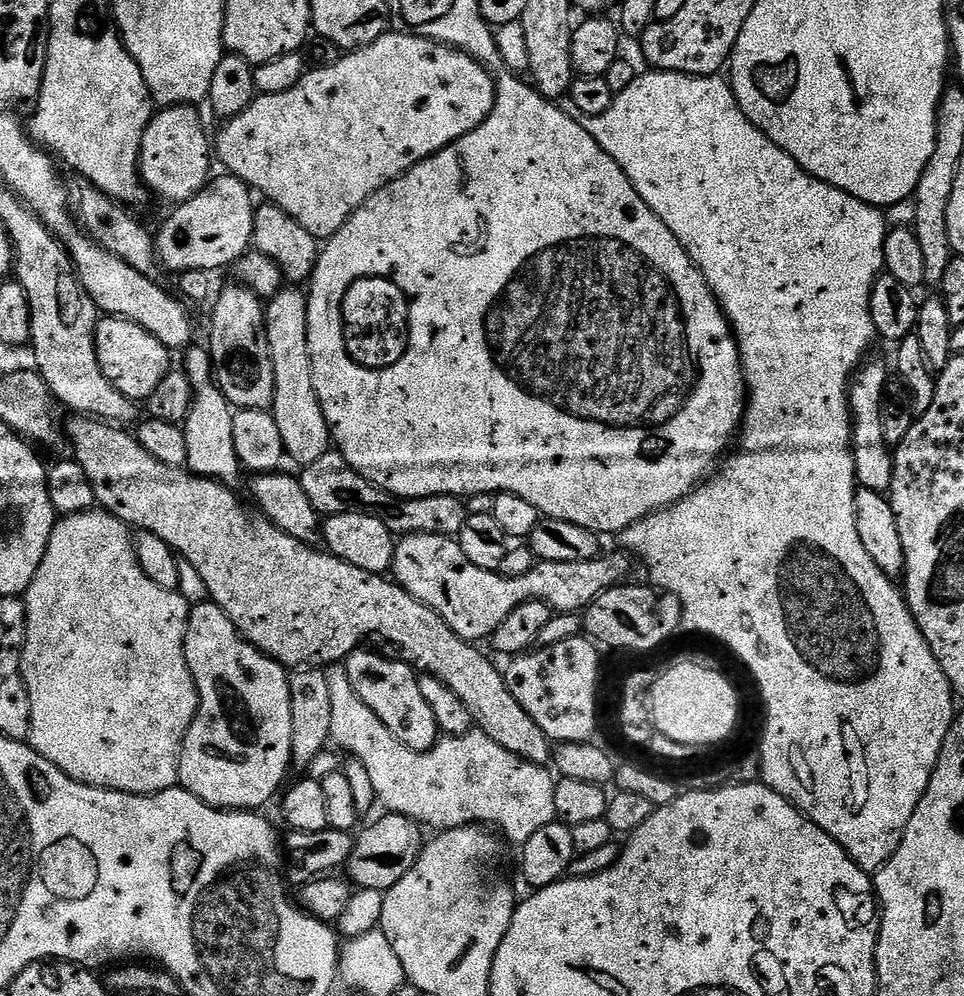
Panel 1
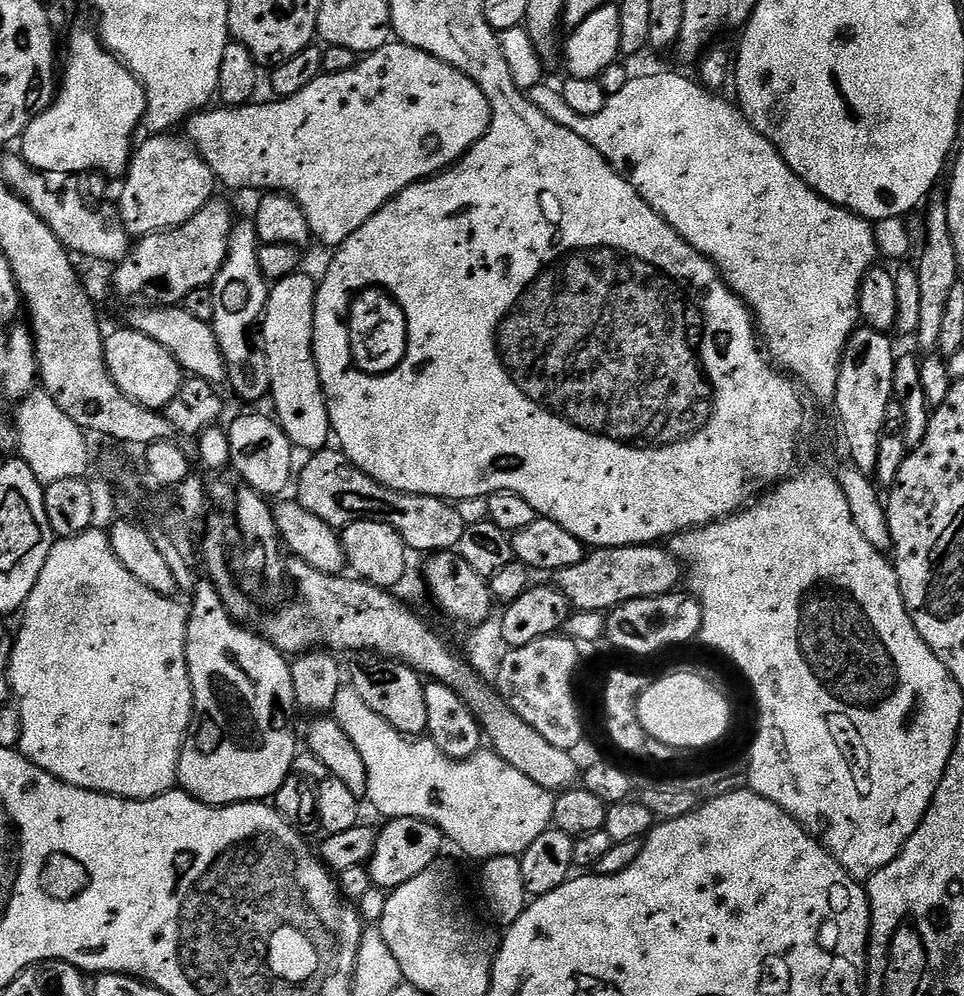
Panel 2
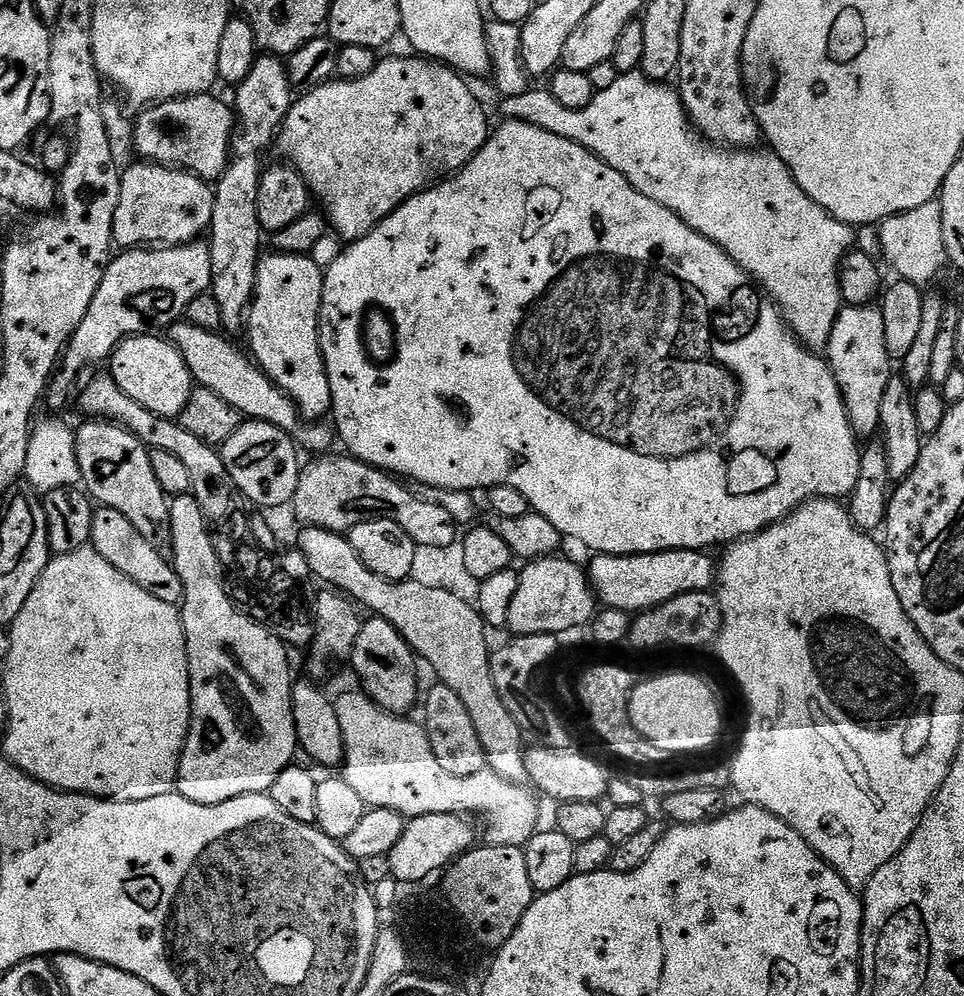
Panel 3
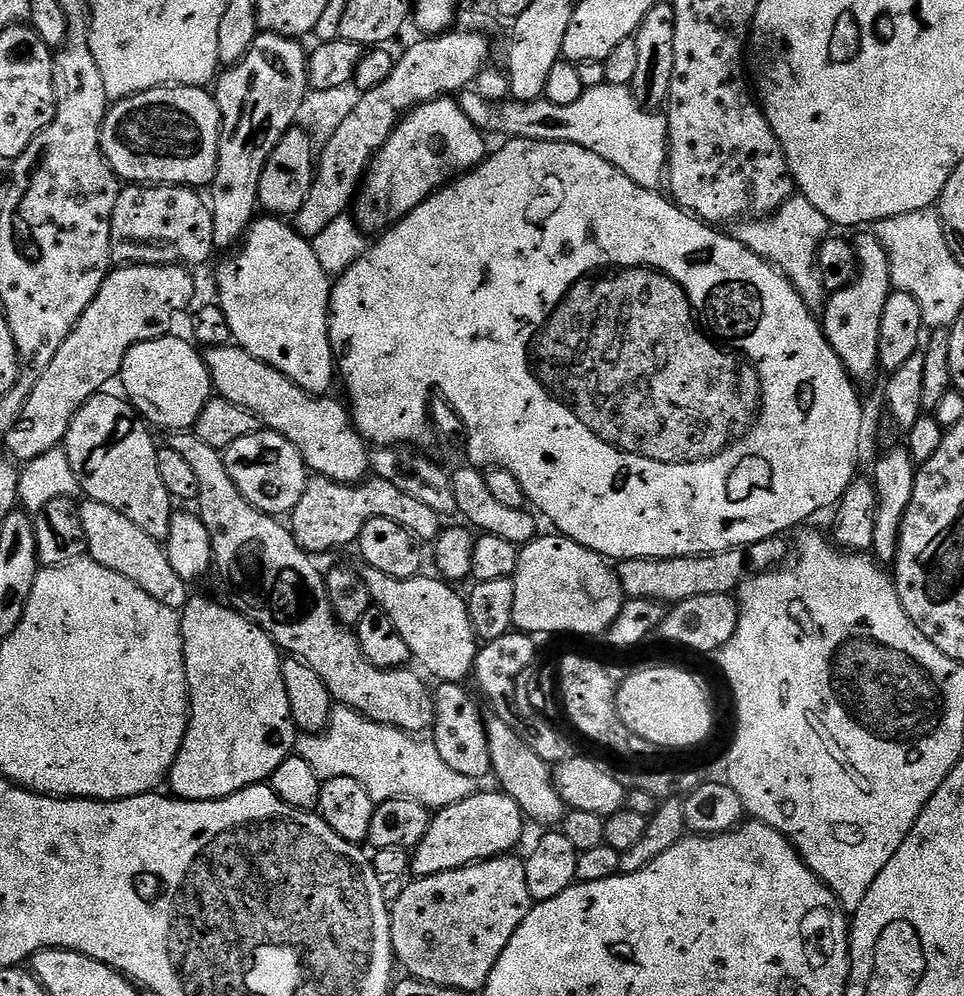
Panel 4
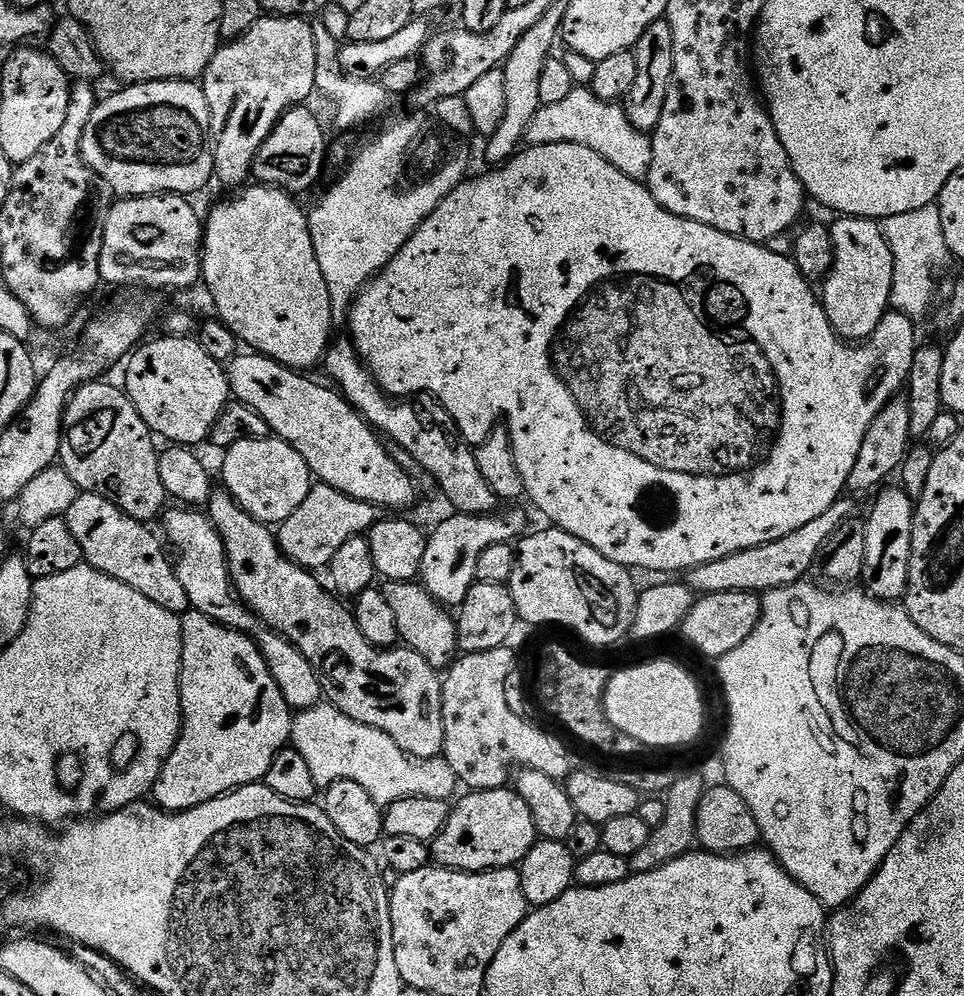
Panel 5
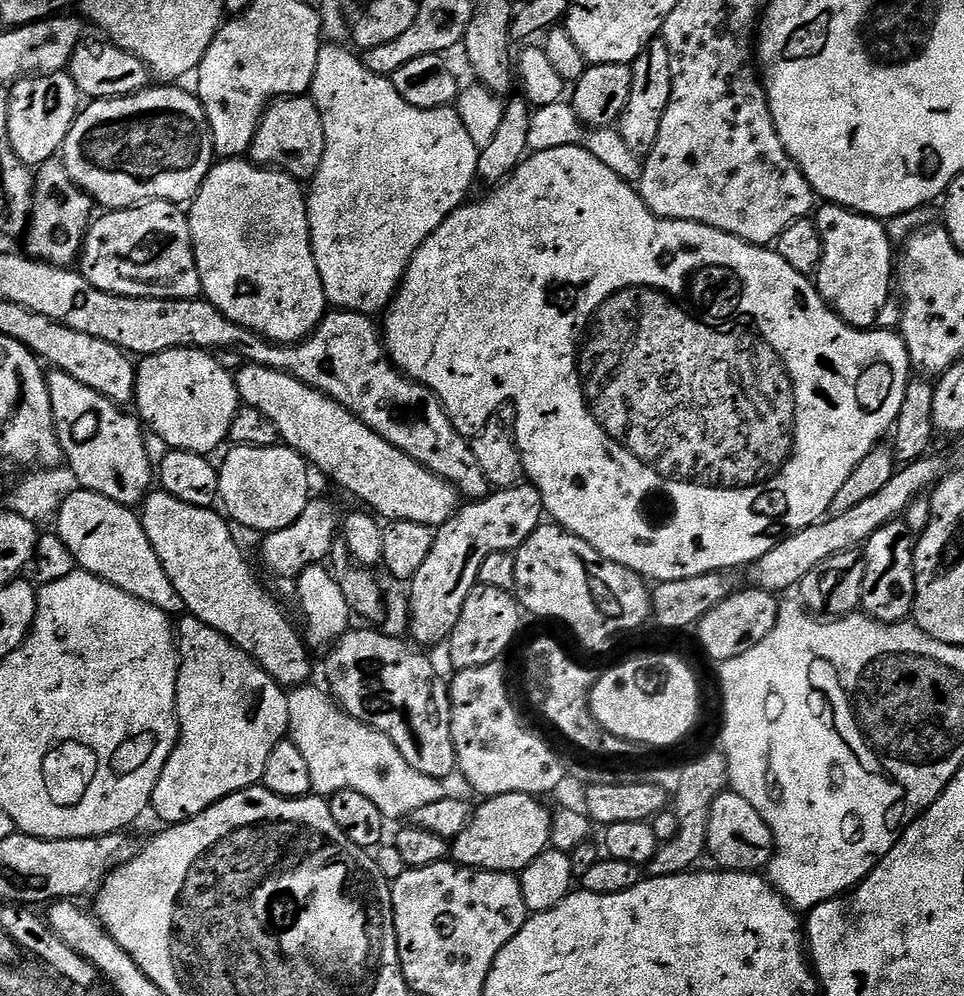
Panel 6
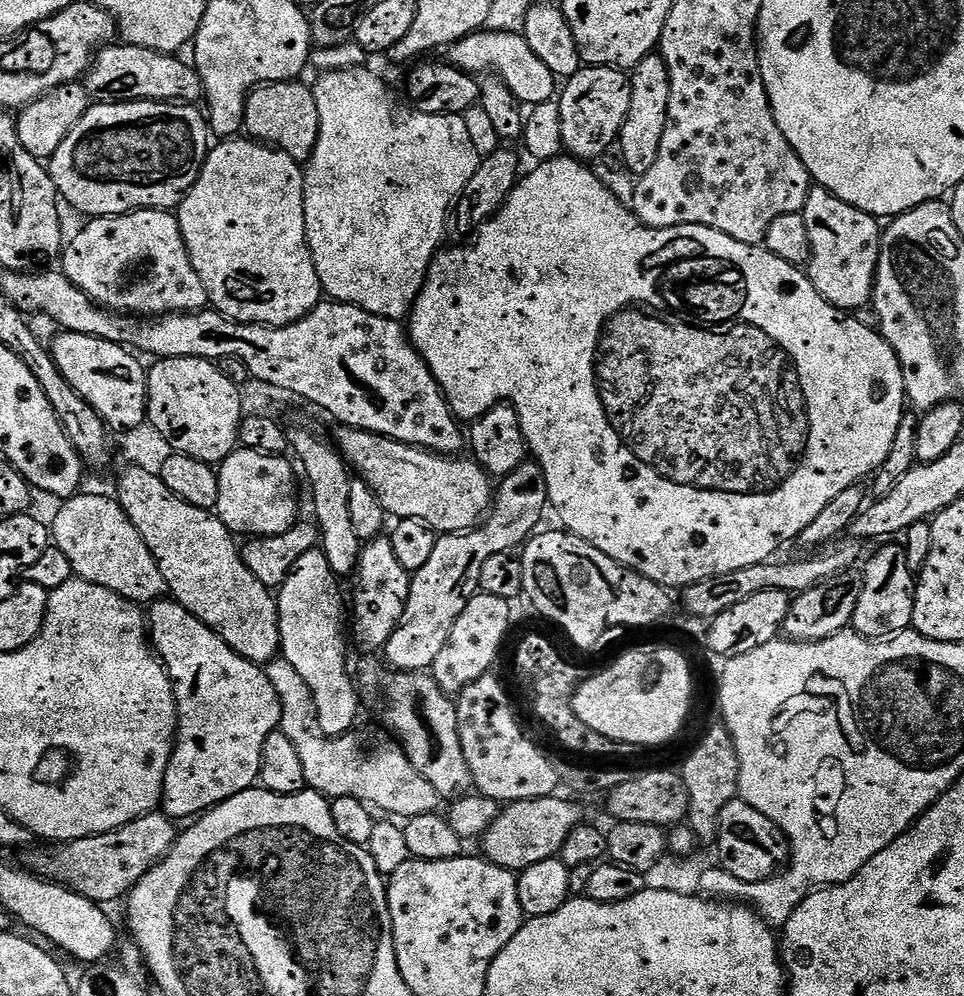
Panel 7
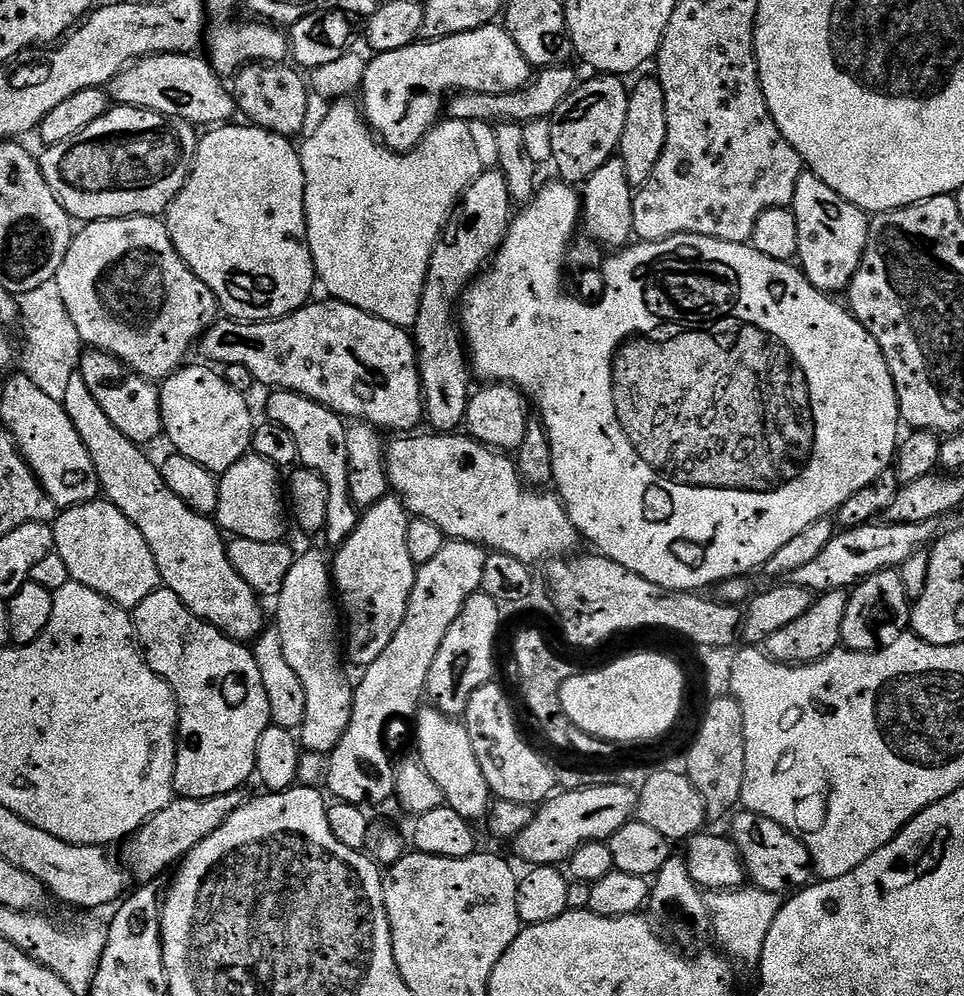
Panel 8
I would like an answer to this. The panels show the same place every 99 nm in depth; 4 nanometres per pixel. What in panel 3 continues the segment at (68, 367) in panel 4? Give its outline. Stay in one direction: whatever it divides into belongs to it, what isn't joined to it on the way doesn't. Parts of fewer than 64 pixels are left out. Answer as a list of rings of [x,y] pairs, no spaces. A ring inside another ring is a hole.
[[[204,242],[141,246],[121,251],[108,261],[98,294],[94,294],[94,302],[90,302],[86,318],[82,318],[78,330],[70,337],[68,347],[62,353],[58,371],[50,381],[50,395],[46,404],[52,408],[66,407],[68,399],[77,395],[87,368],[103,360],[105,363],[112,351],[128,336],[143,336],[157,330],[171,329],[184,316],[186,306],[211,289],[210,247],[207,243],[200,243]]]

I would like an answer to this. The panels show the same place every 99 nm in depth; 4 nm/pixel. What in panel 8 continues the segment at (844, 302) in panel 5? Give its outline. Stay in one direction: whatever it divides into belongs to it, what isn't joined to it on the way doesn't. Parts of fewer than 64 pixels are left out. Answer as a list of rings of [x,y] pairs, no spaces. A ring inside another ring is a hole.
[[[807,170],[798,178],[798,186],[794,186],[794,198],[790,207],[798,222],[798,264],[804,277],[819,292],[843,293],[854,278],[868,245],[869,213],[846,202],[846,198],[830,190],[826,182]]]

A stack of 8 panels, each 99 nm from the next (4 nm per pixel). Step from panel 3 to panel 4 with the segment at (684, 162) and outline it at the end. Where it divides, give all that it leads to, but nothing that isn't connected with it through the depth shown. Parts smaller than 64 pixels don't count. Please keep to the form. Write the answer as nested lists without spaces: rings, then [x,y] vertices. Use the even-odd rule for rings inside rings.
[[[605,82],[602,86],[586,88],[582,98],[578,98],[578,102],[572,103],[571,106],[554,106],[554,102],[543,98],[530,102],[511,98],[507,100],[482,100],[472,90],[459,93],[458,99],[466,118],[470,118],[480,132],[485,134],[501,132],[501,137],[517,140],[566,142],[574,146],[582,146],[586,150],[598,154],[598,158],[602,158],[613,164],[618,170],[622,170],[622,174],[626,174],[626,178],[630,178],[638,186],[656,190],[665,183],[668,167],[668,121],[659,111],[649,110],[647,107],[641,106],[632,95],[631,87]],[[796,194],[785,204],[781,204],[771,214],[756,218],[753,224],[740,222],[735,225],[734,235],[754,254],[763,256],[770,264],[775,264],[798,290],[798,294],[816,310],[825,303],[824,283],[816,271],[816,255],[820,253],[822,241],[829,235],[830,225],[821,212],[814,210],[805,196]]]

